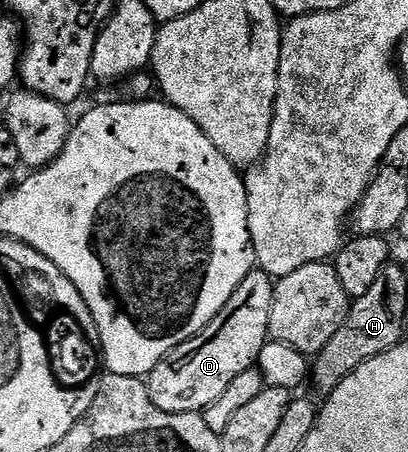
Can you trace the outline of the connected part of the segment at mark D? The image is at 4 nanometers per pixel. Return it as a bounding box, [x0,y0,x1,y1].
[148,271,275,415]

